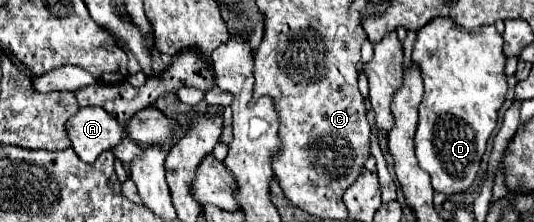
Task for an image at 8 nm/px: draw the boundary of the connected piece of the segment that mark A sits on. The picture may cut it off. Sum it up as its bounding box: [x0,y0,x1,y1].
[65,106,127,164]

